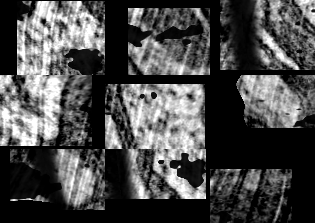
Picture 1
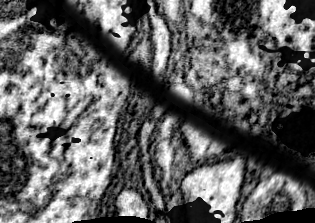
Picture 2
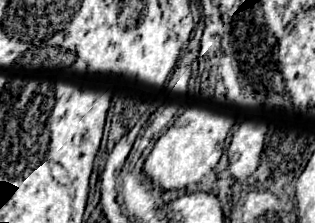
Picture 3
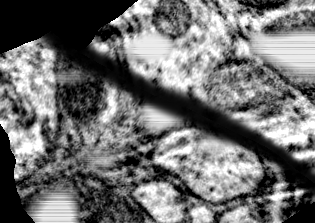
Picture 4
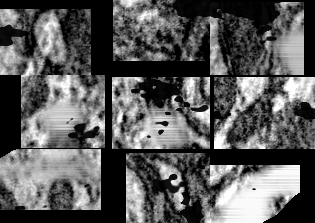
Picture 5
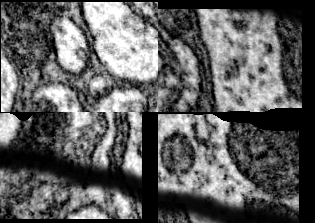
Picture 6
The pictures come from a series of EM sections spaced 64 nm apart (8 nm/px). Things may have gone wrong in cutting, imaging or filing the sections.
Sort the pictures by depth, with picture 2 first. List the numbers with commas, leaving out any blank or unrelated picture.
2, 5, 3, 6, 4, 1

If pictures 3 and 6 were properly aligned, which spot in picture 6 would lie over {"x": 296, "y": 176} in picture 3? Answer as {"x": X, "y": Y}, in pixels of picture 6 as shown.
{"x": 16, "y": 68}

